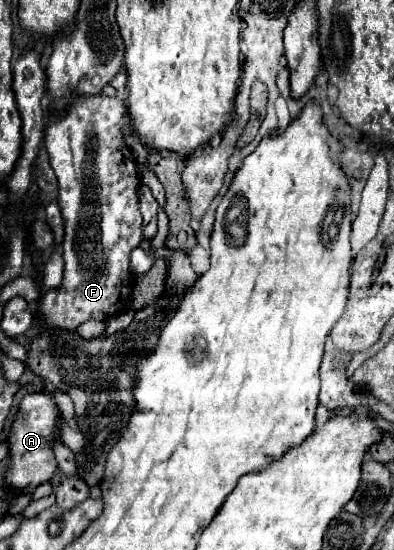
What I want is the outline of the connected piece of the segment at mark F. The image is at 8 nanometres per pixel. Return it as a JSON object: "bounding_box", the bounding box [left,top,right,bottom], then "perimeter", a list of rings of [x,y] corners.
{"bounding_box":[40,95,142,331],"perimeter":[[[96,95],[96,97],[80,97],[80,101],[72,101],[72,109],[68,109],[68,113],[64,113],[64,117],[52,117],[52,113],[48,113],[48,125],[46,125],[46,135],[44,135],[44,147],[48,149],[50,155],[50,165],[58,177],[58,185],[60,185],[60,193],[58,193],[58,203],[62,209],[62,217],[66,223],[66,235],[62,241],[62,257],[64,257],[64,279],[62,279],[62,287],[60,289],[46,289],[46,293],[40,299],[40,313],[46,319],[46,323],[74,331],[78,325],[82,325],[88,319],[96,319],[96,321],[106,321],[116,317],[118,313],[122,313],[128,307],[128,299],[130,299],[130,283],[132,283],[132,275],[130,275],[130,267],[128,267],[128,257],[130,251],[134,247],[138,247],[140,239],[142,239],[142,215],[140,215],[140,207],[138,207],[138,187],[140,187],[140,171],[138,171],[138,163],[132,155],[132,151],[126,147],[124,139],[122,139],[122,115],[126,113],[126,103],[120,97],[106,97],[106,95]]]}

